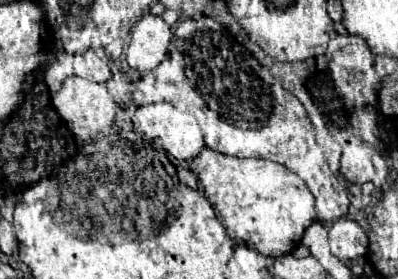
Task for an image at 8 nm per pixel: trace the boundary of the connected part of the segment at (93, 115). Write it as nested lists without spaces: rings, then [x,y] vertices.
[[[68,76],[62,88],[52,96],[52,104],[58,114],[64,118],[65,124],[76,139],[92,140],[104,134],[114,124],[116,104],[106,90],[104,82],[92,82],[80,76]]]

